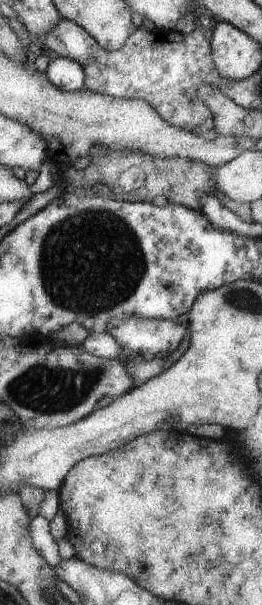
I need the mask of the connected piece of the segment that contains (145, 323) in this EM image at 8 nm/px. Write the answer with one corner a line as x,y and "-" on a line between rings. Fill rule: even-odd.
183,314
171,320
162,320
160,318
139,318
132,316
129,318
114,318
108,321
107,331
116,338
121,345
120,361
128,361
133,354
140,354
142,357
150,357
153,355
164,355
174,352
184,339
190,333
191,319
189,314

